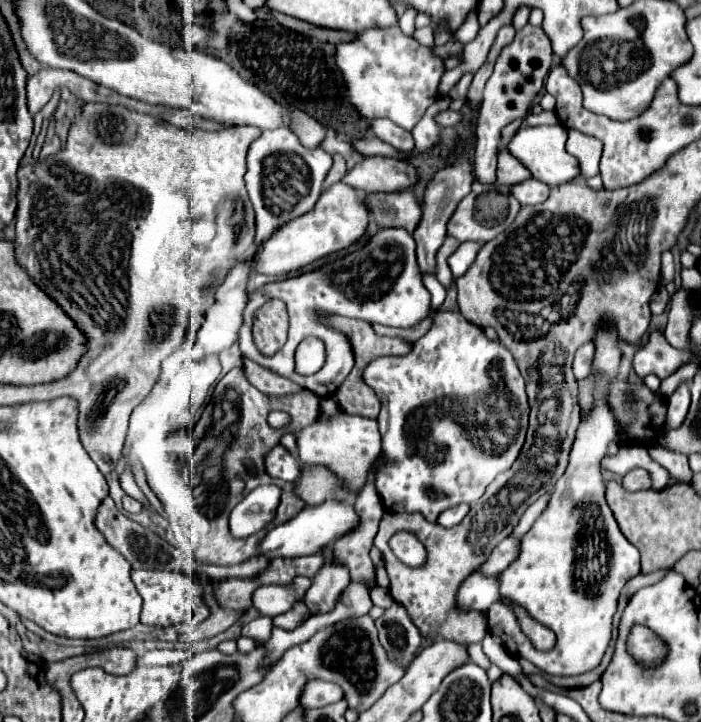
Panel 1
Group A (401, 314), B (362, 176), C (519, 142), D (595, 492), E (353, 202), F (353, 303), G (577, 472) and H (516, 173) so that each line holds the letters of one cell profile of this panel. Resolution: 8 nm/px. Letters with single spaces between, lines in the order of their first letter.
A F
B
C
D G
E
H

